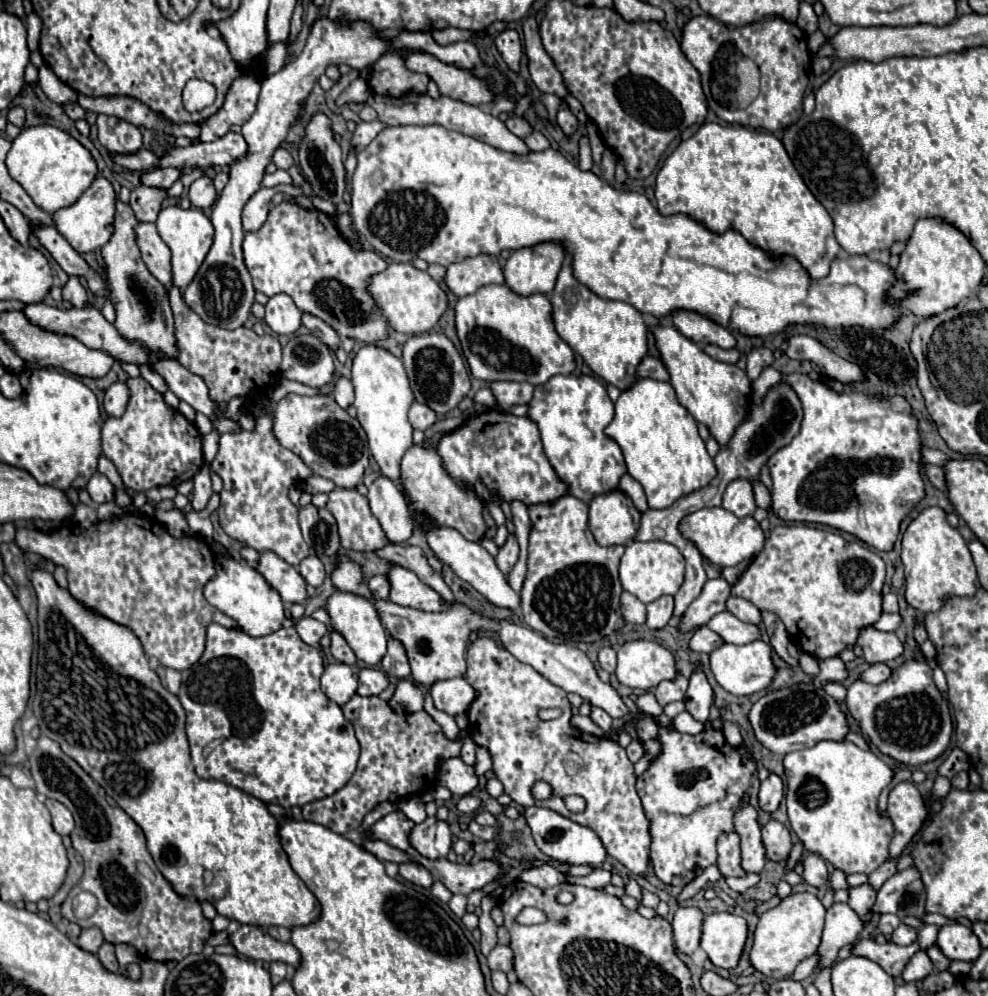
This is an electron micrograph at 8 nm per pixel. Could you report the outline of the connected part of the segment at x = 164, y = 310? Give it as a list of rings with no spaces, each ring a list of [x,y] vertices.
[[[116,199],[116,215],[114,215],[114,233],[110,241],[102,247],[102,257],[106,263],[106,277],[112,291],[112,303],[116,309],[114,327],[122,337],[130,341],[140,341],[150,349],[150,357],[156,357],[156,351],[162,351],[168,357],[176,357],[176,339],[174,339],[174,317],[168,303],[168,291],[162,283],[148,271],[140,257],[140,249],[136,245],[136,227],[138,219],[128,203]]]

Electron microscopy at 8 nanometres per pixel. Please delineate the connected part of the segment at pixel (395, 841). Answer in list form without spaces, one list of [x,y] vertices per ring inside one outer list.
[[[402,811],[390,813],[386,817],[382,817],[374,827],[370,827],[370,835],[374,839],[382,839],[388,845],[406,851],[410,847],[408,835],[414,827],[414,821],[410,821]]]

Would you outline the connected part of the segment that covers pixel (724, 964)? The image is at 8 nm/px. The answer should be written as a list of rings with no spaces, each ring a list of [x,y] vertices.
[[[732,913],[708,915],[702,923],[702,949],[710,961],[722,969],[736,969],[748,937],[744,917]]]

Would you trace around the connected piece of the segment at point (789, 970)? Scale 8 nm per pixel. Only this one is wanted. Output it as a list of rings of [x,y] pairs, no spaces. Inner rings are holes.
[[[804,891],[784,897],[780,905],[760,915],[758,927],[754,931],[754,945],[750,951],[752,967],[770,979],[790,977],[802,959],[816,953],[824,929],[824,913],[824,905],[812,893]]]

